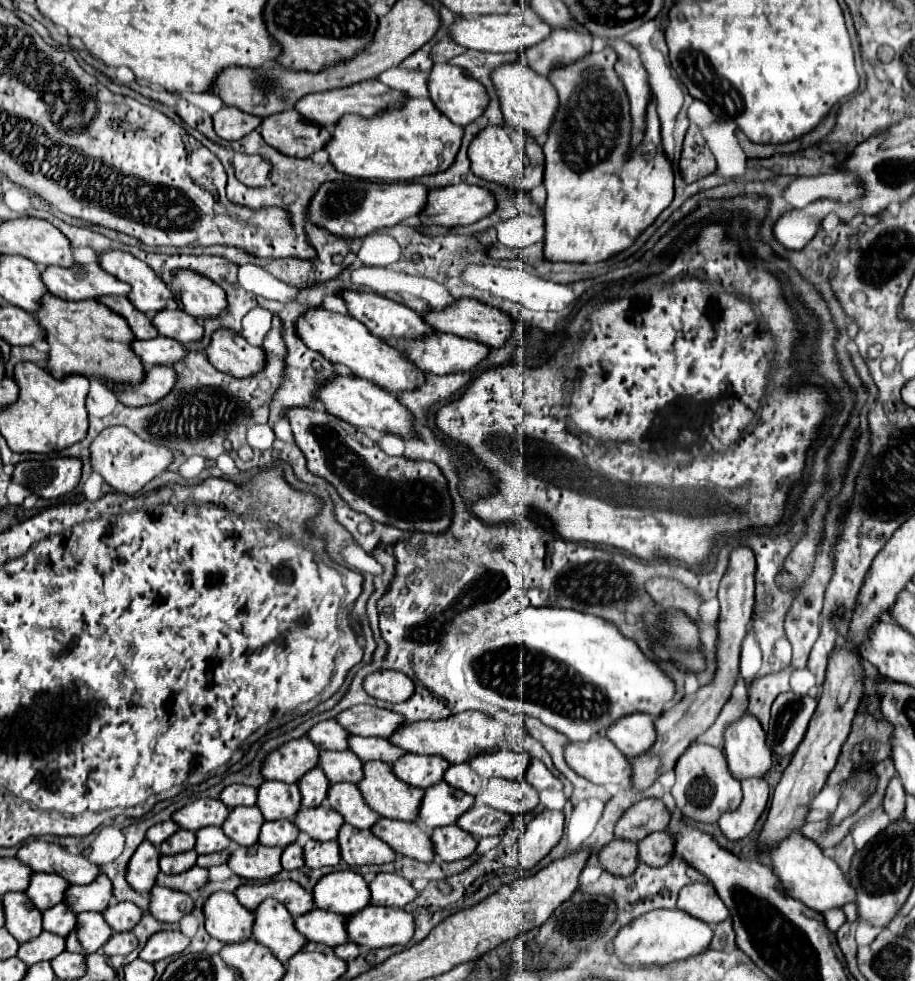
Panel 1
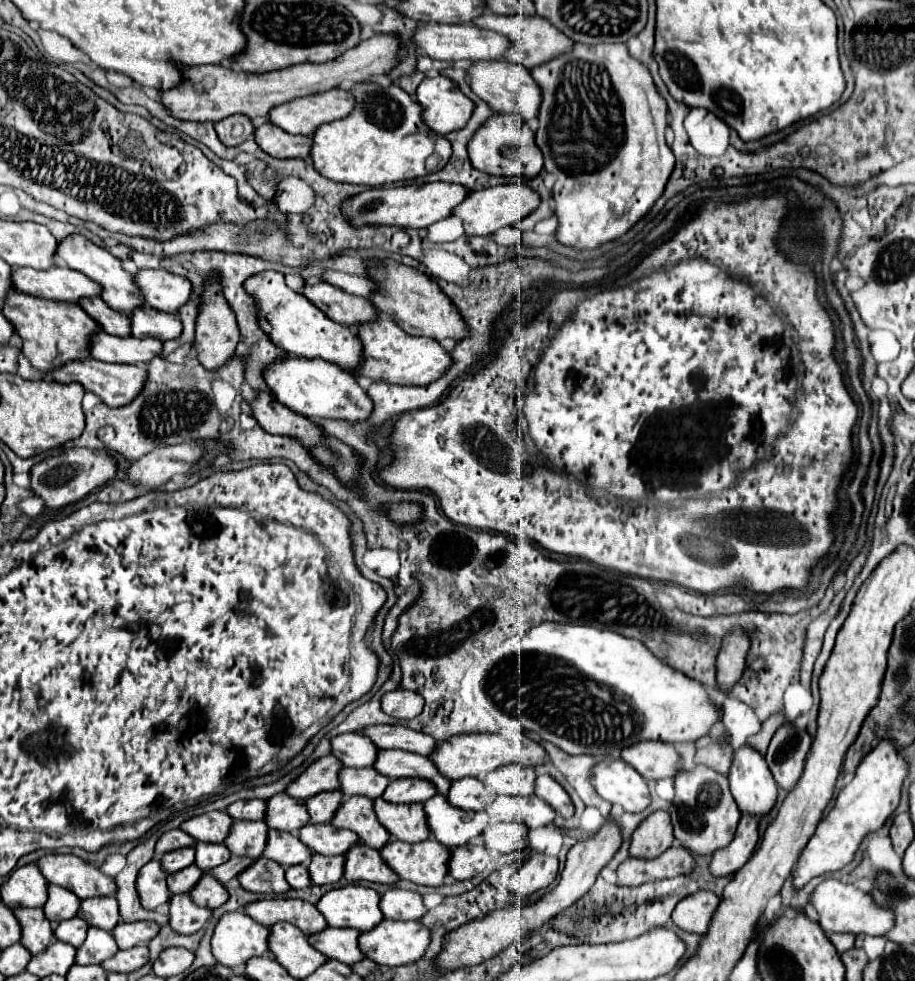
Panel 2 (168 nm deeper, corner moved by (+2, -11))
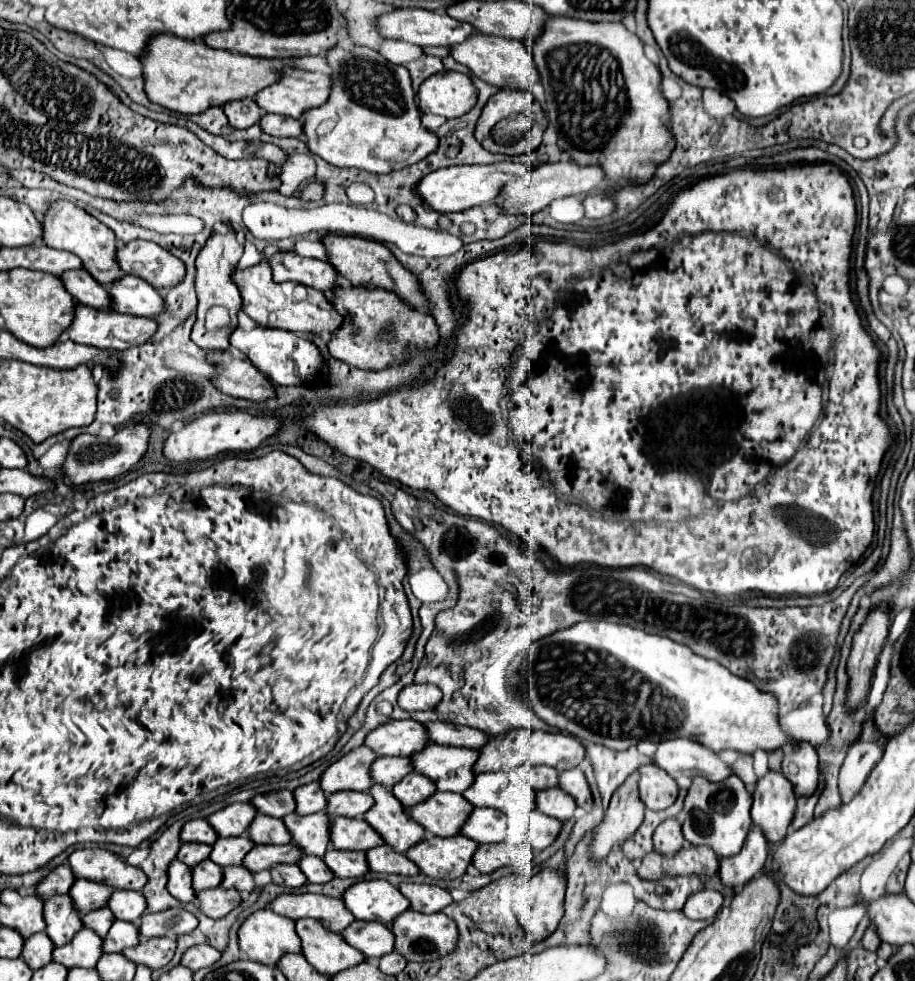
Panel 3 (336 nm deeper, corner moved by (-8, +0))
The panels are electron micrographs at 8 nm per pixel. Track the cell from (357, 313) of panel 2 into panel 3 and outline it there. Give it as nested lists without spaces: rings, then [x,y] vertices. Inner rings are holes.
[[[275,252],[271,256],[271,268],[275,282],[293,280],[317,288],[321,292],[333,292],[339,286],[339,274],[329,262],[303,258],[289,252]]]

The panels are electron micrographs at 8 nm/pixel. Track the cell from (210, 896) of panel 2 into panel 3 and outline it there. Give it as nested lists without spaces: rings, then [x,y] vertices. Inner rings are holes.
[[[233,866],[233,868],[223,868],[223,872],[225,872],[225,880],[221,880],[223,888],[235,888],[235,890],[247,890],[247,892],[255,888],[253,876],[247,868]]]

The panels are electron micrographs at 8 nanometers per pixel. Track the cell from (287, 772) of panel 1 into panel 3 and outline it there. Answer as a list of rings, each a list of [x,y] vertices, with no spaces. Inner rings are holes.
[[[359,746],[333,762],[319,778],[321,790],[325,794],[333,794],[339,790],[359,790],[367,792],[369,786],[373,784],[369,776],[369,766],[377,756],[367,748]]]

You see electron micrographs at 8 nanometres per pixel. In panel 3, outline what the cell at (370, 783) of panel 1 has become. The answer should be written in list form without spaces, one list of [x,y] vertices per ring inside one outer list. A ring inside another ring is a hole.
[[[435,792],[425,800],[425,804],[417,804],[417,808],[405,808],[407,816],[411,816],[419,826],[425,828],[431,836],[455,836],[459,834],[459,826],[469,816],[469,802],[461,794]]]

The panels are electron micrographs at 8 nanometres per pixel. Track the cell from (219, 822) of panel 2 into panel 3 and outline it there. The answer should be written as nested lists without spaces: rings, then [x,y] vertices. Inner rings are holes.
[[[229,804],[223,810],[209,814],[207,820],[217,836],[241,836],[255,814],[257,810],[251,804]]]

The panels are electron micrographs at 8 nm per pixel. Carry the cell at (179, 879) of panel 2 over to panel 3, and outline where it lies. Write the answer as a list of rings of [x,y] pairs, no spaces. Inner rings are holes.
[[[203,860],[201,864],[197,864],[197,868],[191,868],[191,876],[193,876],[193,888],[195,890],[205,890],[205,888],[217,888],[221,882],[221,866],[217,866],[211,860]]]

